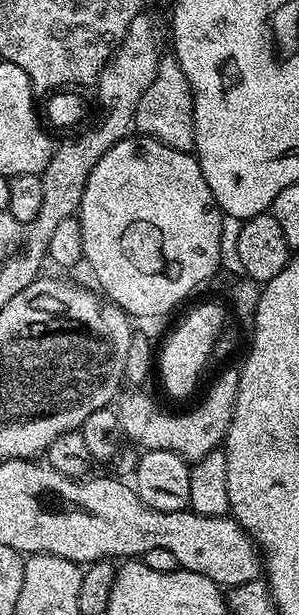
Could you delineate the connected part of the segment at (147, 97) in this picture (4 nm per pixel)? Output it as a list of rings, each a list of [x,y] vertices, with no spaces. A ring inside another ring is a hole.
[[[165,55],[159,61],[157,75],[149,83],[141,103],[137,103],[134,128],[144,137],[155,137],[161,143],[182,153],[191,153],[195,147],[195,116],[193,115],[193,95],[185,71],[174,55]]]

